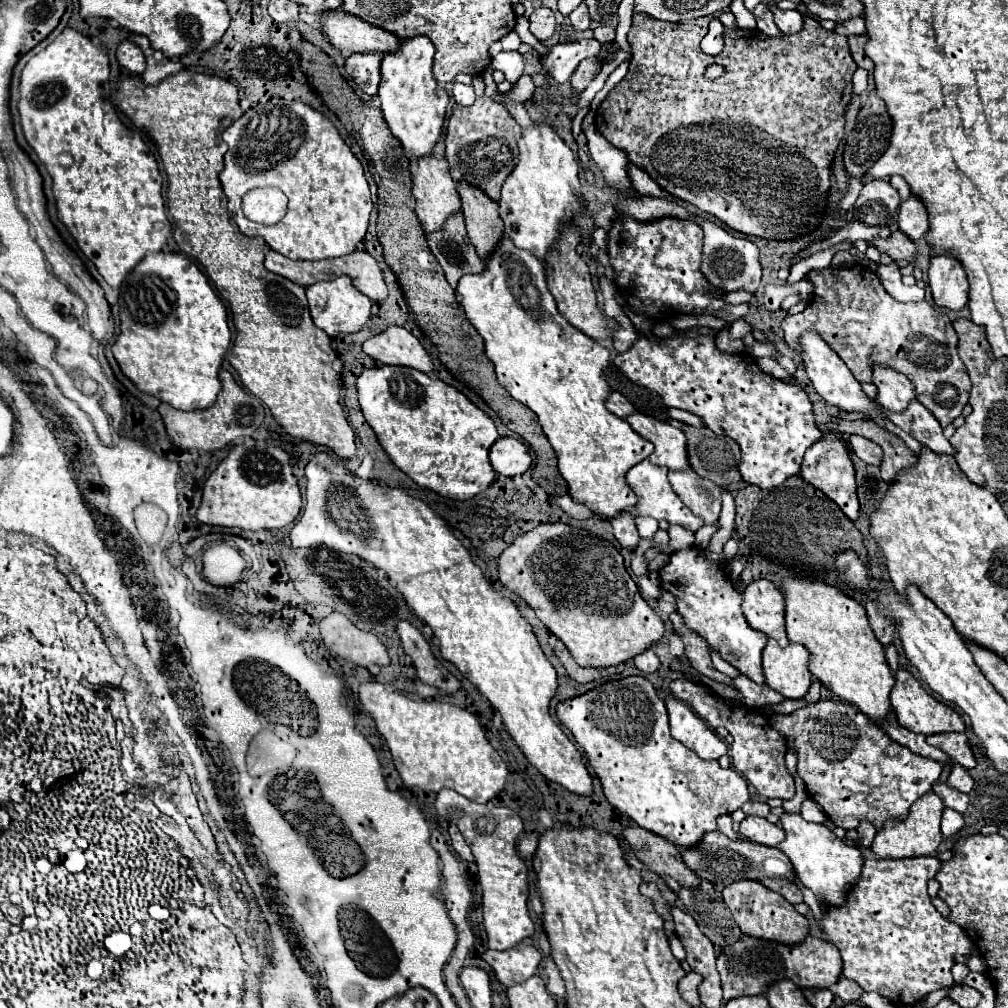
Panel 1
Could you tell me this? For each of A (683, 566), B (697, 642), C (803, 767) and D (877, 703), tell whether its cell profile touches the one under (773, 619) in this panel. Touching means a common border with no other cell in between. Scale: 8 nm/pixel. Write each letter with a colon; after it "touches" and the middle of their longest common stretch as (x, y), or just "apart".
A: touches (746, 618)
B: apart
C: apart
D: touches (784, 614)

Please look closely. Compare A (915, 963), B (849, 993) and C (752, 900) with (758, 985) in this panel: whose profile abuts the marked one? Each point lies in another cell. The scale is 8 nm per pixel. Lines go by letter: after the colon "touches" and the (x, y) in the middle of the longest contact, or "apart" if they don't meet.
A: touches (839, 953)
B: touches (835, 981)
C: touches (774, 940)

